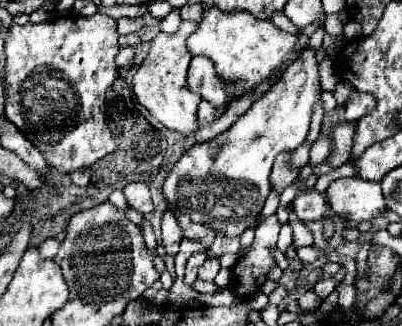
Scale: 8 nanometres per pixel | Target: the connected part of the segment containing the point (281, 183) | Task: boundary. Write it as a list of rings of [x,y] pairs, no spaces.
[[[290,151],[280,153],[280,155],[276,157],[274,167],[272,167],[272,173],[270,173],[270,187],[272,187],[272,191],[282,193],[298,175],[300,175],[300,169],[294,169],[294,167],[292,167]]]

